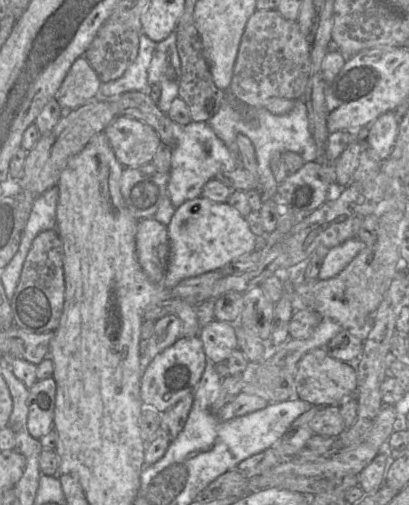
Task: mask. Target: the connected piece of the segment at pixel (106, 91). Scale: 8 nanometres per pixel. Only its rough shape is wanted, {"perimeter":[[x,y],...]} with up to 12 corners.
{"perimeter":[[141,33],[138,55],[120,78],[101,83],[99,94],[149,95],[148,68],[157,43]]}

